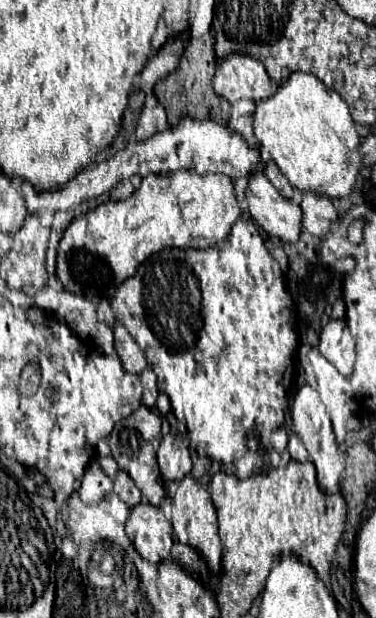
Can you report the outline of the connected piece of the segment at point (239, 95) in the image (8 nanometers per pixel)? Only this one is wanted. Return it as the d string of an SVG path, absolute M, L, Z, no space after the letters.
M229 55L217 65L213 89L229 103L235 103L239 99L259 103L261 99L273 95L265 67L259 61L241 55Z

